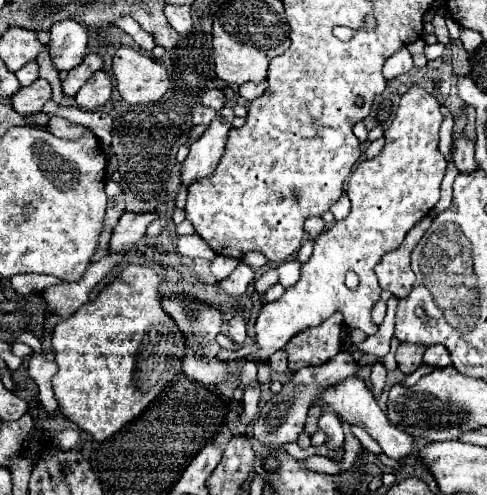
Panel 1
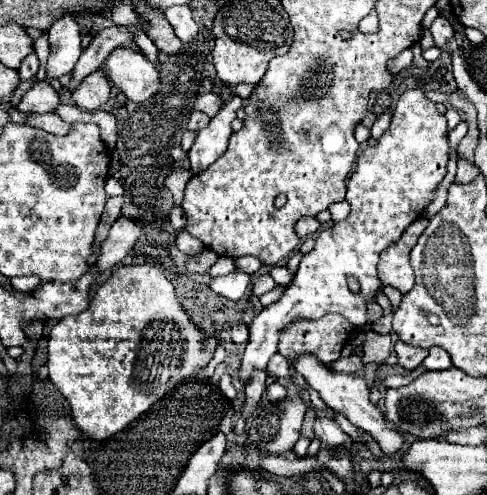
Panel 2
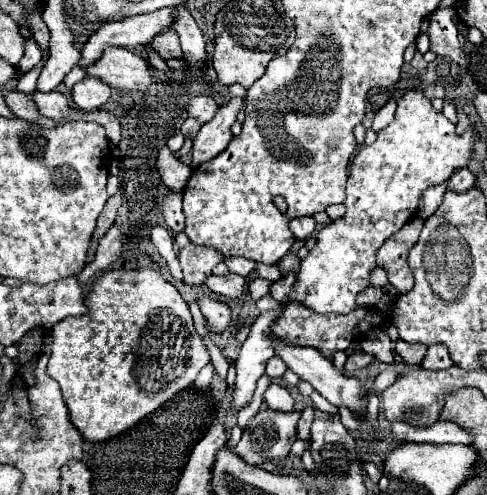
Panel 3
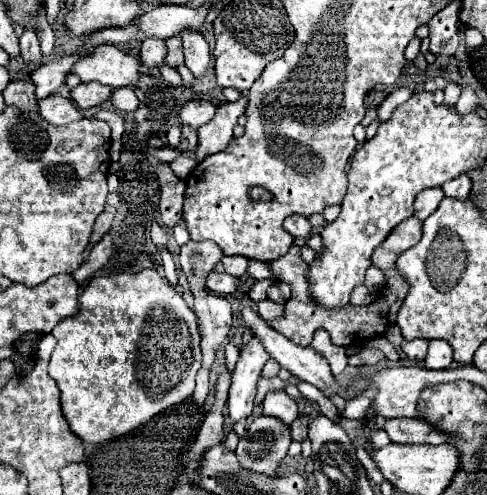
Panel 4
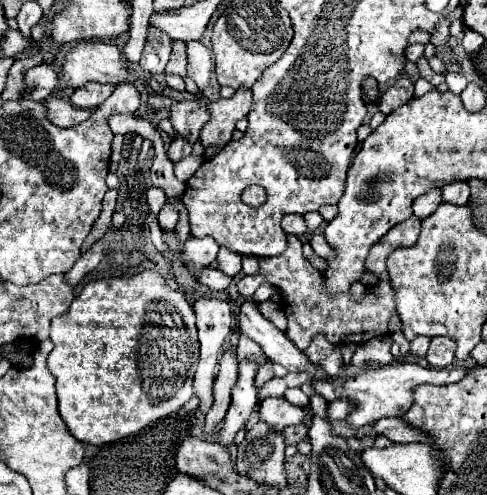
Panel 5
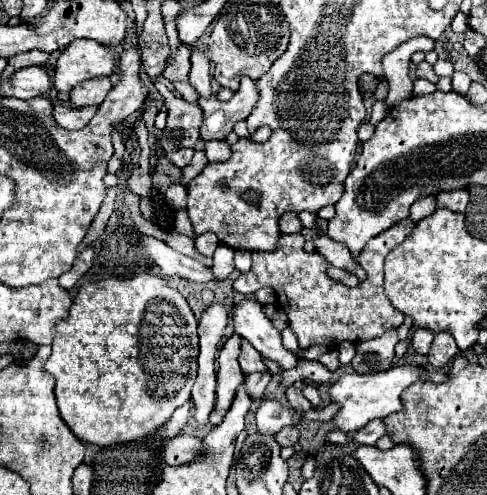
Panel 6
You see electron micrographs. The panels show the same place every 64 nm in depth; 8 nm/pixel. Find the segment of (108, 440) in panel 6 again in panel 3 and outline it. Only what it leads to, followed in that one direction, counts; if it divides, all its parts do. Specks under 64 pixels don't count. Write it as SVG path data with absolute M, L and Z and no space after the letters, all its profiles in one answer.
M152 268L104 272L92 284L84 304L88 308L84 316L64 318L52 328L54 344L48 376L60 384L70 420L82 438L104 442L136 426L162 404L192 388L200 368L210 362L210 354L192 324L192 314L180 292Z

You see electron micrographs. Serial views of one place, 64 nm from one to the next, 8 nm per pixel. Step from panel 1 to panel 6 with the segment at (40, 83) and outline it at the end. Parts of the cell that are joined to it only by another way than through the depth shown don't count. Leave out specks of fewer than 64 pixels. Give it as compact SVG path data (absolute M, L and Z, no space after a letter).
M54 104L54 118L56 122L66 130L80 130L84 124L92 120L98 106L86 106L86 108L72 108L64 104Z

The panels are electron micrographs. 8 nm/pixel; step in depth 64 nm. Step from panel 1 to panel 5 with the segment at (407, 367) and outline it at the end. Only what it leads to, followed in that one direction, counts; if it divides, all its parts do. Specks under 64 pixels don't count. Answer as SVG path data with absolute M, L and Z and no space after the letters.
M416 336L410 344L410 352L414 356L426 356L428 352L428 346L430 346L430 338L428 336Z

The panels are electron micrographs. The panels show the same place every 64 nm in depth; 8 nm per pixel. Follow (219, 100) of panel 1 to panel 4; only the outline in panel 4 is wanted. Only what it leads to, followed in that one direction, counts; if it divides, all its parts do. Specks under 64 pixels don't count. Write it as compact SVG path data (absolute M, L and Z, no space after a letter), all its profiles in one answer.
M190 100L180 108L178 118L180 118L182 126L192 126L198 130L200 126L204 126L206 122L212 120L214 110L216 110L216 106L210 104L208 100Z

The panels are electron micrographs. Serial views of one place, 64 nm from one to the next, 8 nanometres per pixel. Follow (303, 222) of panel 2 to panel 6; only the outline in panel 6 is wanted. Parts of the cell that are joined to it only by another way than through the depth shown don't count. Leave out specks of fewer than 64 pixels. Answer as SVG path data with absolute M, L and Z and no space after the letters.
M294 212L282 214L280 220L278 220L278 226L280 226L280 232L284 232L284 234L292 234L292 232L302 230L302 224L300 224L300 220L298 220L298 216Z

